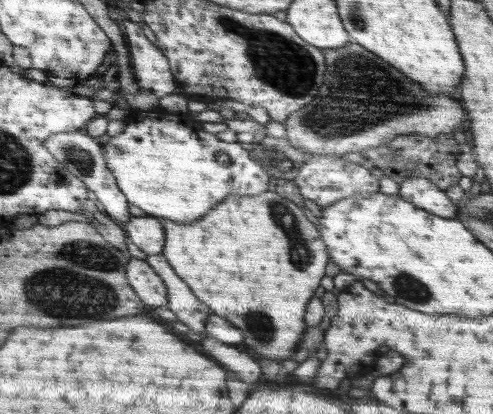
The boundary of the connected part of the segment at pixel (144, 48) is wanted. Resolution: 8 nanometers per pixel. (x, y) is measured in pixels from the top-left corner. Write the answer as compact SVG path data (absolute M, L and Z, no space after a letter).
M126 23L123 36L133 59L132 67L141 91L149 90L159 99L175 94L178 85L165 55L157 45L147 40L140 26Z

